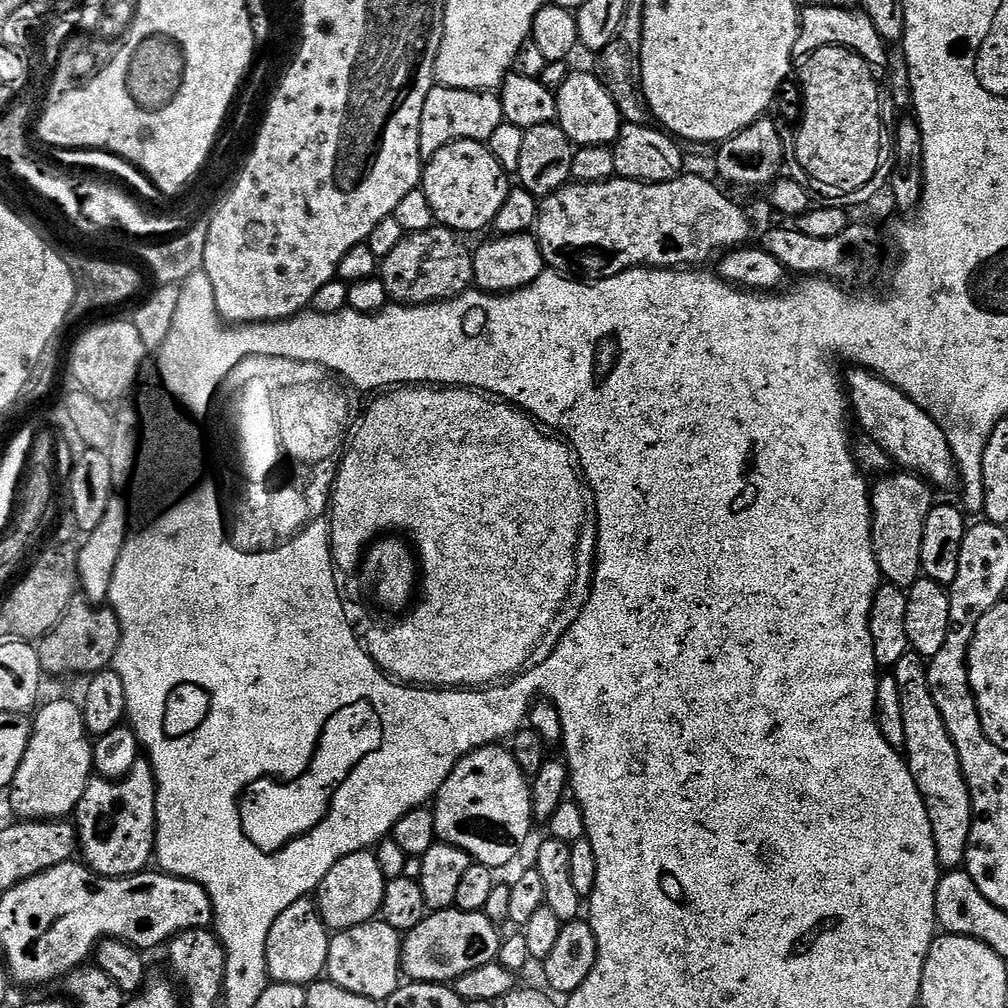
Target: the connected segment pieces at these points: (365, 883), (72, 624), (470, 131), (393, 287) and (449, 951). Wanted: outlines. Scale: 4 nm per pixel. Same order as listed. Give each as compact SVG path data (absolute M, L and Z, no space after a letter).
M371 851L355 852L339 860L330 870L330 874L322 878L320 887L314 893L316 910L333 933L362 926L363 923L377 919L384 901L385 883L382 870L378 870L375 855Z
M80 602L68 609L54 630L39 641L40 670L48 676L84 676L91 678L115 661L120 645L120 620L108 606Z
M433 86L430 94L426 94L426 102L422 106L420 155L424 158L433 156L442 150L442 146L450 146L459 140L486 142L490 134L494 134L494 130L498 130L498 126L505 122L502 102L495 91L475 92Z
M433 226L421 232L410 232L404 239L390 250L379 261L378 275L386 286L389 301L400 306L415 306L418 304L439 304L442 300L452 300L473 287L472 252L463 244L461 237L452 229L443 226Z
M453 906L441 912L429 912L422 923L414 926L414 930L410 930L403 937L400 958L403 975L417 984L451 985L464 974L470 974L470 970L479 970L487 964L497 963L502 943L500 932L501 929L491 922L484 911L464 912L461 908Z

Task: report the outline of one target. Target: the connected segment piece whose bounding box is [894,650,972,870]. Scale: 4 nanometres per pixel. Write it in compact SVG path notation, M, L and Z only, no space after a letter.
M910 650L896 663L894 675L902 702L902 722L906 730L903 751L906 753L908 768L928 811L941 869L956 870L964 864L972 825L972 799L958 750L946 730L946 722L942 722L942 714L938 714L938 706L934 706L925 657Z

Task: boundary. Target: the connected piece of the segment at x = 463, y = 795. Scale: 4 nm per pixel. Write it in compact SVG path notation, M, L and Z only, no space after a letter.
M504 746L477 748L462 757L434 797L434 826L445 844L461 848L478 864L499 870L524 848L532 832L532 790L529 777Z

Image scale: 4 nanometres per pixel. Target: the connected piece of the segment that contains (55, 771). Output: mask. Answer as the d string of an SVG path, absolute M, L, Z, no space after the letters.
M72 700L41 703L32 720L32 737L26 746L22 766L7 789L13 817L24 822L60 822L75 813L88 781L93 779L93 741L84 724L81 705Z

